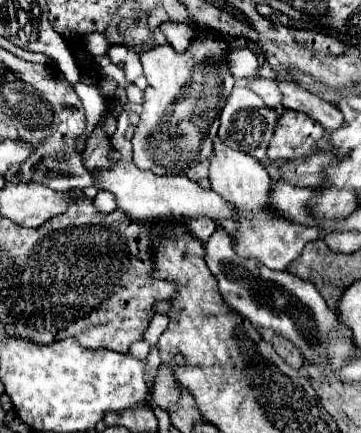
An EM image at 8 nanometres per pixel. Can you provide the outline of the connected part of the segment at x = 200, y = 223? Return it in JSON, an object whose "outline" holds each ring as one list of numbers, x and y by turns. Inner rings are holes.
{"outline":[[193,218,187,220,185,226,191,230,191,234,195,234,203,242,207,242,207,238,217,230,217,224,211,218]]}

